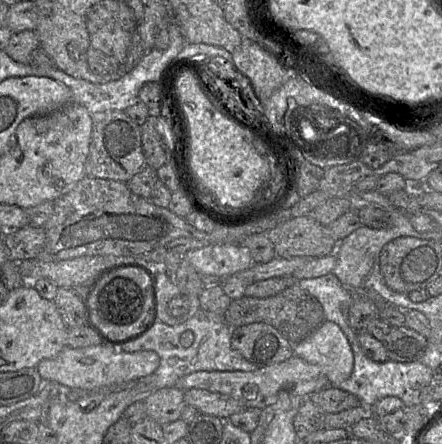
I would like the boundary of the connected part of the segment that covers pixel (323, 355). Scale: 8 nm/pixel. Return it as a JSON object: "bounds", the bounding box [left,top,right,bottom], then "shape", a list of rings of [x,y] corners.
{"bounds":[294,321,354,385],"shape":[[[324,321],[310,336],[294,345],[294,355],[319,366],[329,385],[346,381],[354,365],[350,343],[334,322]]]}

